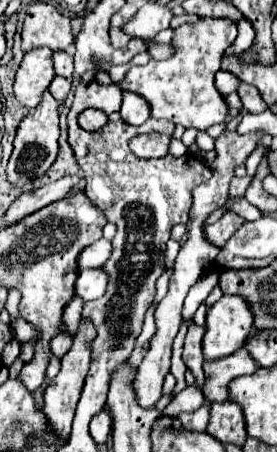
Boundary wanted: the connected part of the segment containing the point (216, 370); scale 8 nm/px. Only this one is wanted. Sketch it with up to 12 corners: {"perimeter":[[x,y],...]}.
{"perimeter":[[246,348],[204,362],[206,402],[226,402],[228,384],[254,374],[258,364]]}

